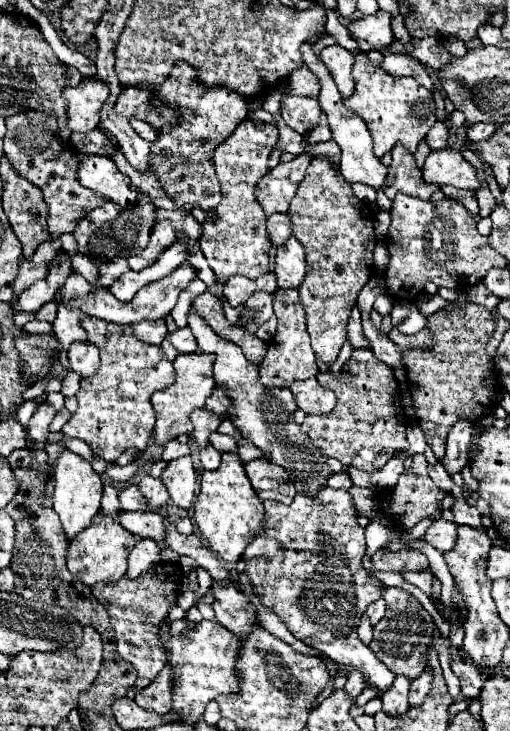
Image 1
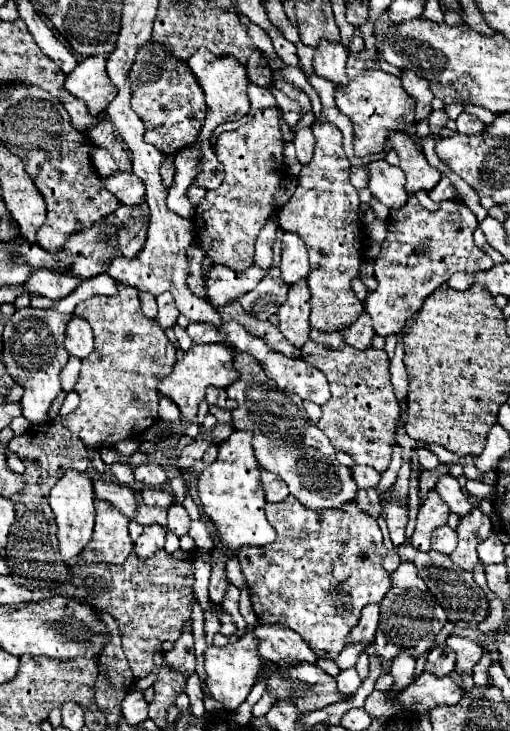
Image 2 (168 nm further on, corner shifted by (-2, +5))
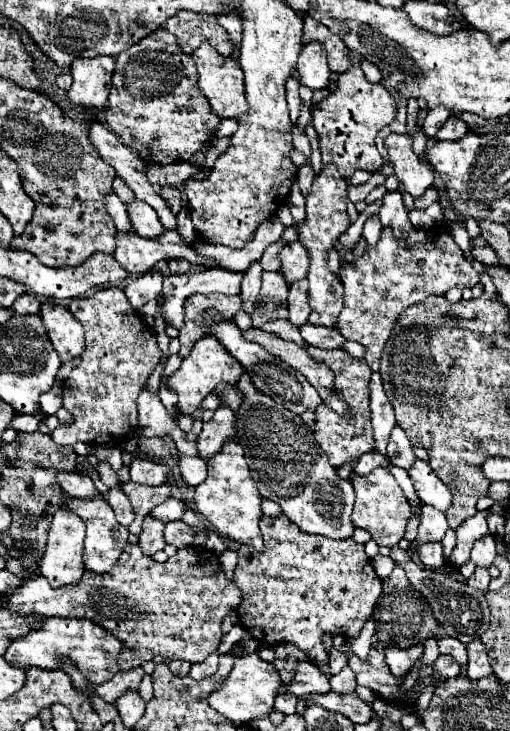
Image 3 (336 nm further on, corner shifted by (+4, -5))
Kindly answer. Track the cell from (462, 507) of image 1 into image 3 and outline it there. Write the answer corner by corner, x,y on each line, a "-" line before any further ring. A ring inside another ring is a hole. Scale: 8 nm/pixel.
416,460
414,466
408,470
408,476
414,482
414,490
418,494
418,498
424,504
430,504
438,510
448,510
450,502
452,502
452,494
446,486
442,486
442,482
434,476
432,468
428,466
428,462
424,460

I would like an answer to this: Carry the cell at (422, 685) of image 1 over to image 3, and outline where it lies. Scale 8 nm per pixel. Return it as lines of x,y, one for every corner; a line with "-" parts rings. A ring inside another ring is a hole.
442,654
436,658
434,668
436,668
436,674
438,674
442,680
446,680
446,678
454,678
454,676
460,674
460,666
458,666
458,662
454,662
454,658
450,658
450,656
442,656

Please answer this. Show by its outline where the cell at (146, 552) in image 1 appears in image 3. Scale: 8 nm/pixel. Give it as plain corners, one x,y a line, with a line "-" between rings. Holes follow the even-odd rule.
148,514
144,518
144,530
142,530
142,534
138,538
140,538
140,542
138,542
140,548
148,556
156,554
158,550
164,550
164,546
166,546
166,542
164,542
164,524
158,522
158,518

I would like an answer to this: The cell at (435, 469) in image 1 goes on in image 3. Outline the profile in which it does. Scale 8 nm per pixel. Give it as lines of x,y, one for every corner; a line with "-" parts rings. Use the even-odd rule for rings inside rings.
396,424
394,428
392,428
392,432
390,432
390,440
388,440
388,460
390,460
390,464
394,464
394,466
400,466
400,468
410,468
412,466
412,462
416,460
416,456
414,456
414,452
412,452
412,444
410,444
410,440
406,438
406,434
404,434
404,430

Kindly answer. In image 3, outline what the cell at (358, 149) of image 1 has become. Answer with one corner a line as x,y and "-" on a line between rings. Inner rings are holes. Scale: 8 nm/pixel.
388,192
384,194
384,204
378,212
382,226
388,226
394,234
394,238
402,240
408,238
408,232
412,230
412,224
408,220
408,212
402,204
402,194
400,192

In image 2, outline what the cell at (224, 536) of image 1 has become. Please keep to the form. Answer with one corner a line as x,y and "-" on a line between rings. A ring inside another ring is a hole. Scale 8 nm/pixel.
234,430
224,444
214,464
206,466
198,478
198,496
204,514
212,522
218,540
228,550
240,550
244,546
264,546
274,542
276,532
264,516
264,492
260,486
260,464
252,452
252,434

